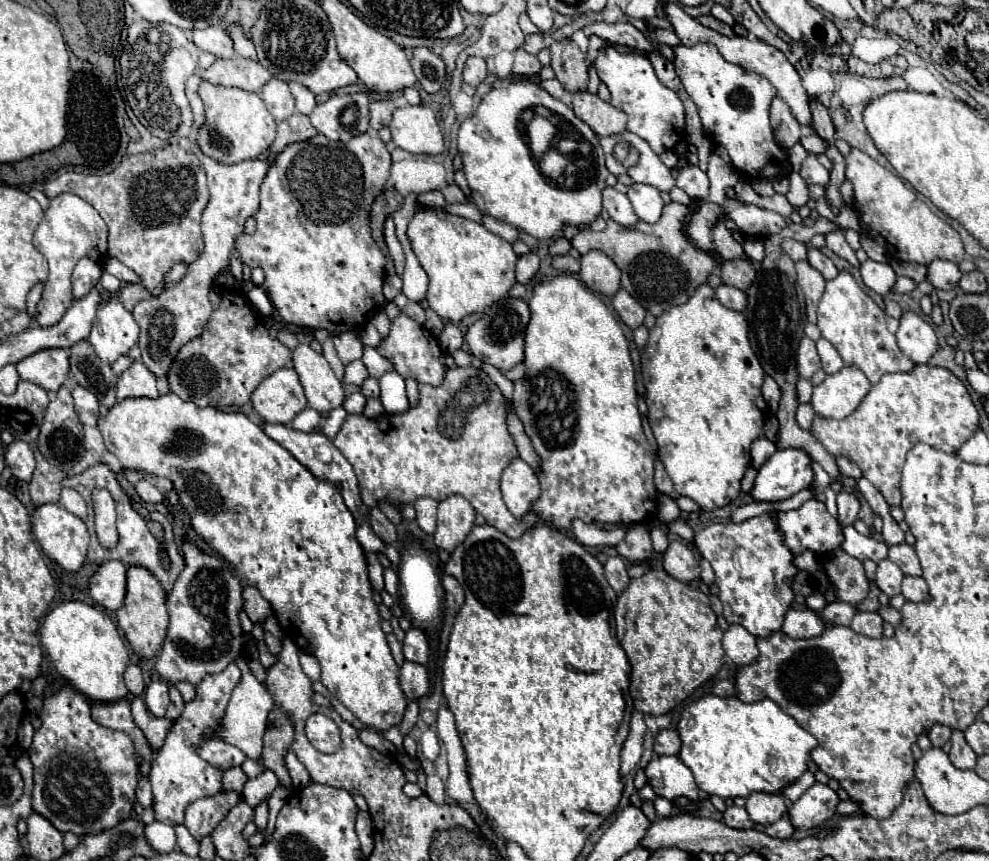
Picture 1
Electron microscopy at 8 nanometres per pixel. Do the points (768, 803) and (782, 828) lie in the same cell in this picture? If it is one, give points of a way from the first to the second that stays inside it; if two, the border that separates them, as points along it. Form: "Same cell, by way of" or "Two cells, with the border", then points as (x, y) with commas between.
Two cells, with the border (756, 825), (766, 827), (766, 825), (776, 823), (784, 813), (788, 812)

